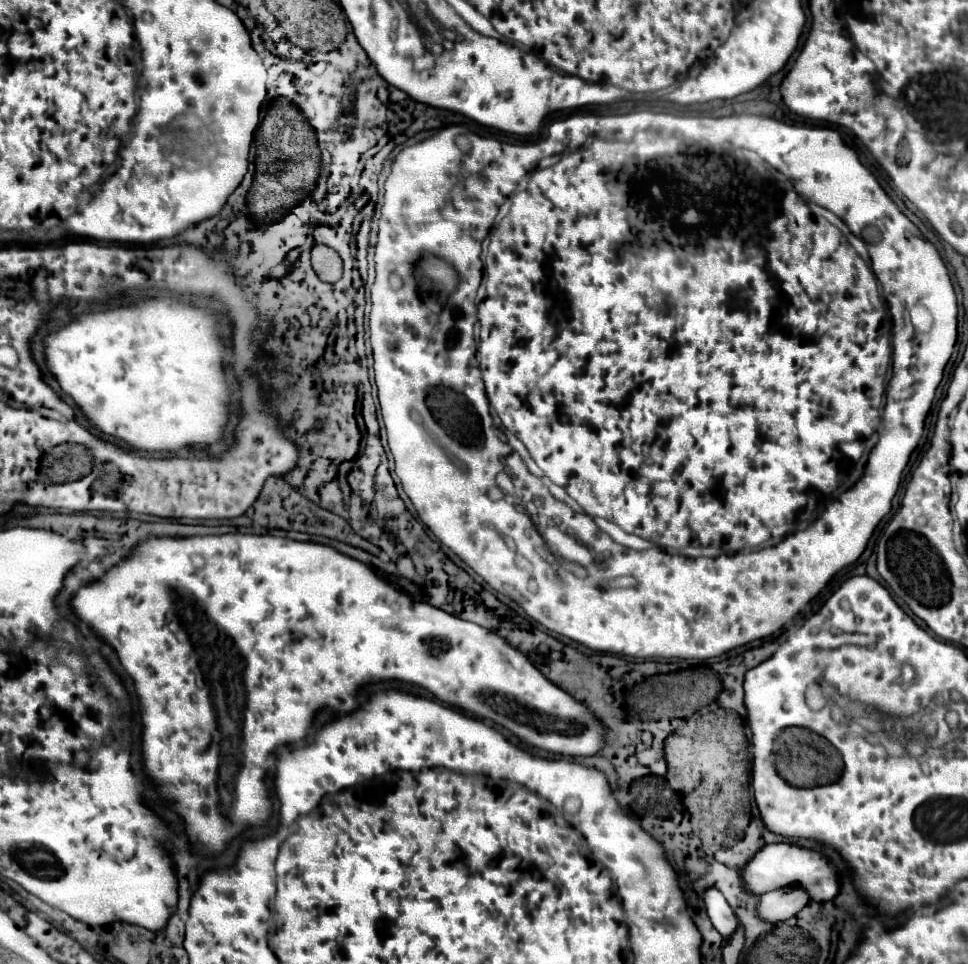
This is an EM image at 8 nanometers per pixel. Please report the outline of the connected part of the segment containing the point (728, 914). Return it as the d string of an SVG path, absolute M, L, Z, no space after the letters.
M706 891L706 909L708 909L708 917L712 919L714 929L724 937L730 939L734 935L734 931L738 929L738 917L734 915L732 907L726 903L724 895L720 891Z

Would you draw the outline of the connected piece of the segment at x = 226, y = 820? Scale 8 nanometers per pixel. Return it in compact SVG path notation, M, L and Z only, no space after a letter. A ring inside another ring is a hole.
M228 533L228 535L208 535L208 537L152 537L144 543L136 545L134 553L120 561L120 565L112 567L100 581L94 581L88 587L78 589L78 593L72 599L72 607L80 619L84 619L94 631L106 639L116 651L126 667L128 675L134 679L136 693L140 697L142 707L142 723L144 723L144 763L148 775L162 787L162 791L174 801L174 809L184 817L186 821L186 833L194 847L202 849L204 853L220 853L224 845L236 837L244 827L248 825L260 825L270 817L270 799L264 785L266 771L274 767L276 751L278 747L298 741L306 735L312 715L320 707L329 707L340 710L343 703L348 702L349 709L354 709L354 695L356 689L362 683L368 681L382 681L382 679L398 679L408 681L414 685L420 685L428 689L434 697L438 697L445 705L458 705L462 709L468 709L476 713L482 719L490 719L502 727L506 727L510 733L514 733L518 739L526 741L532 747L558 753L564 757L576 757L576 755L596 755L600 749L604 749L604 739L608 733L608 727L580 701L576 701L572 695L562 691L558 685L554 685L544 673L540 673L530 659L506 643L504 637L474 625L470 621L462 621L450 613L444 613L442 609L436 609L428 603L416 603L410 601L408 595L396 591L382 579L378 579L372 569L356 559L350 559L342 553L338 553L332 547L318 545L318 543L300 543L292 539L280 539L272 535L240 535L240 533ZM196 555L204 559L202 567L196 567Z

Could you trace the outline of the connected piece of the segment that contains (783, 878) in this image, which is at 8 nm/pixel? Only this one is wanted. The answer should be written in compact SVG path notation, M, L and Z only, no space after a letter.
M790 841L770 843L764 845L744 867L744 887L750 893L762 895L780 885L802 885L810 893L812 901L830 901L838 893L838 875L834 863L816 851L794 845Z

